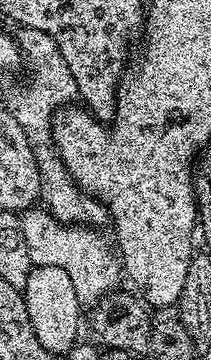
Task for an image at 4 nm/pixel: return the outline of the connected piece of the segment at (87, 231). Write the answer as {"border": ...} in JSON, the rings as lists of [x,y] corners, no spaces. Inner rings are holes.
{"border":[[[32,208],[19,214],[21,232],[25,232],[25,245],[29,247],[32,266],[60,266],[73,280],[80,303],[95,304],[108,292],[114,291],[121,278],[121,262],[112,243],[99,228],[61,224],[47,210]]]}

